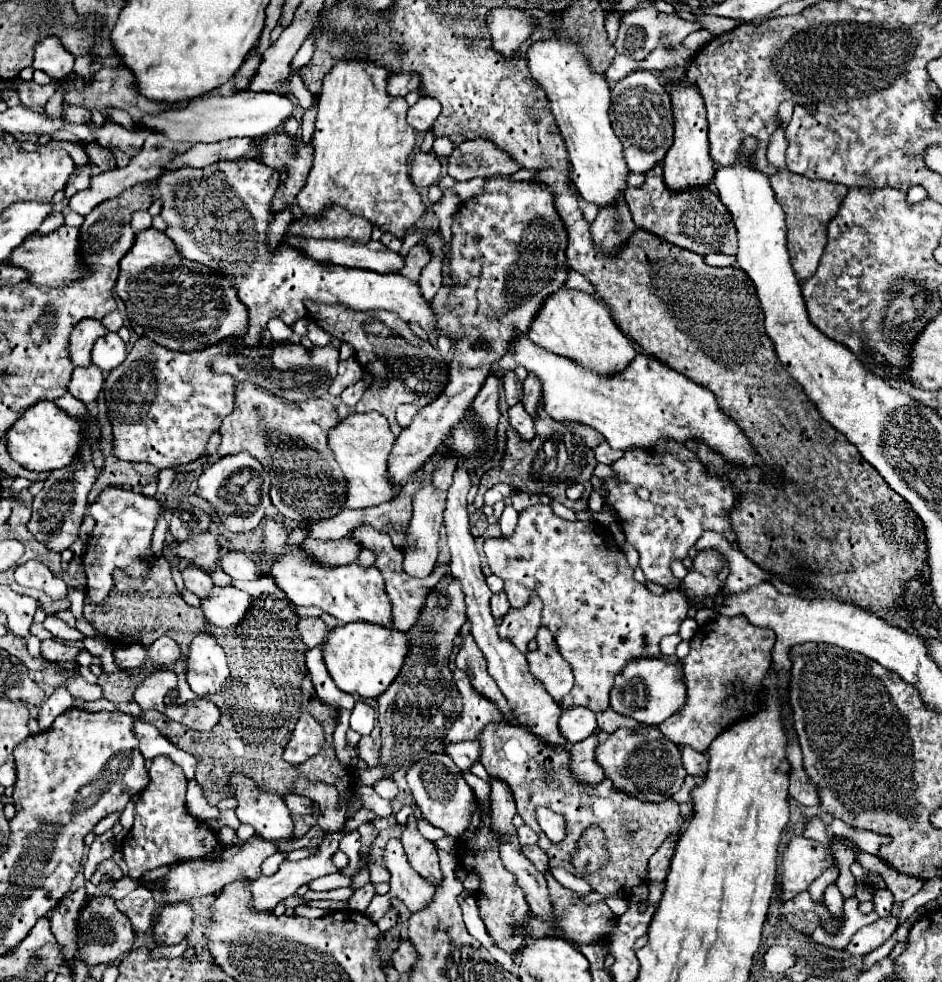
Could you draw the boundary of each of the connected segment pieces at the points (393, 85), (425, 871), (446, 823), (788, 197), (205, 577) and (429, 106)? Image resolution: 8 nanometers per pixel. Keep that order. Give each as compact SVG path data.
M413 71L397 73L397 75L391 75L387 91L389 91L389 95L407 95L411 89L417 89L419 85L421 85L419 73L413 73Z
M409 817L405 829L403 829L403 847L405 847L405 853L409 857L409 863L411 867L421 875L425 877L427 881L439 885L443 875L441 875L441 869L439 869L439 855L437 855L437 847L433 841L425 839L419 829L417 829L417 823L413 817Z
M433 753L429 759L423 759L419 763L413 763L407 769L407 783L413 793L421 815L435 827L447 831L451 837L461 837L463 831L467 831L467 825L471 821L471 815L477 807L477 797L473 789L463 779L463 773L455 763L451 763L451 757L445 753Z
M783 127L772 136L766 156L769 163L777 167L778 172L771 177L771 187L775 191L777 203L785 211L787 249L789 249L791 265L795 269L797 279L805 281L817 269L819 257L821 257L825 241L827 241L827 223L837 213L843 197L847 195L847 187L837 185L837 183L827 183L827 181L811 181L807 177L789 173L785 164L785 152L788 145L785 137L783 137Z
M187 565L183 569L183 581L185 581L185 587L189 591L193 591L201 599L207 599L211 595L213 587L215 587L213 581L211 581L211 577L209 577L209 573L203 571L197 565Z
M421 97L415 105L409 107L407 123L417 131L427 131L433 125L433 121L437 119L439 113L441 113L441 105L439 105L437 99Z

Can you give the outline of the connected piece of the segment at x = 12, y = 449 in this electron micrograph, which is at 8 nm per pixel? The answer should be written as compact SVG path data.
M41 401L41 403L35 403L35 407L29 407L15 421L15 427L11 427L11 431L7 431L7 435L5 435L5 443L7 443L7 451L13 457L13 461L23 465L25 469L31 469L31 471L39 473L39 471L61 469L67 463L71 463L71 459L79 451L81 433L85 433L91 439L99 437L95 407L91 409L91 423L83 425L81 421L77 421L77 419L69 417L65 411L61 411L55 403Z

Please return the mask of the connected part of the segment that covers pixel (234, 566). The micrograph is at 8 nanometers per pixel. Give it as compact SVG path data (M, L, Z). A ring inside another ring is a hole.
M269 521L265 525L263 545L259 551L227 553L221 557L221 567L233 579L257 579L259 571L255 567L255 561L265 555L271 555L273 567L265 575L271 575L275 583L287 593L287 597L295 605L317 605L325 613L337 617L341 623L367 621L367 623L377 623L377 625L387 625L387 627L391 625L391 601L387 599L383 577L375 565L361 567L357 563L347 563L337 569L325 569L325 567L319 567L313 559L309 559L299 547L281 555L281 551L285 549L285 541L287 541L287 535L283 531L283 525L277 521Z

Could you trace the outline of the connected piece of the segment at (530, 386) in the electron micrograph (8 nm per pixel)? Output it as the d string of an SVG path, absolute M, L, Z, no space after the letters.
M529 375L523 383L523 407L525 411L537 419L537 407L539 407L539 397L541 397L541 389L539 389L539 381L533 379L533 375Z

